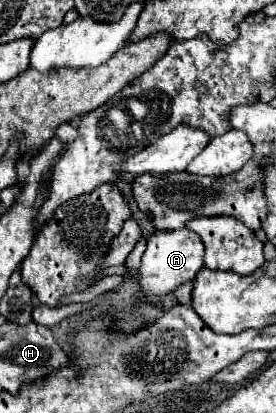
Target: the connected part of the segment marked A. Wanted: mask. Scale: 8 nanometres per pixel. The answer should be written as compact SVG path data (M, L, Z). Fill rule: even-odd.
M189 228L171 230L171 232L169 230L153 232L151 236L147 236L147 250L141 258L141 280L139 280L141 290L145 292L145 296L173 292L179 284L195 278L197 270L203 266L203 254L205 254L205 244Z

